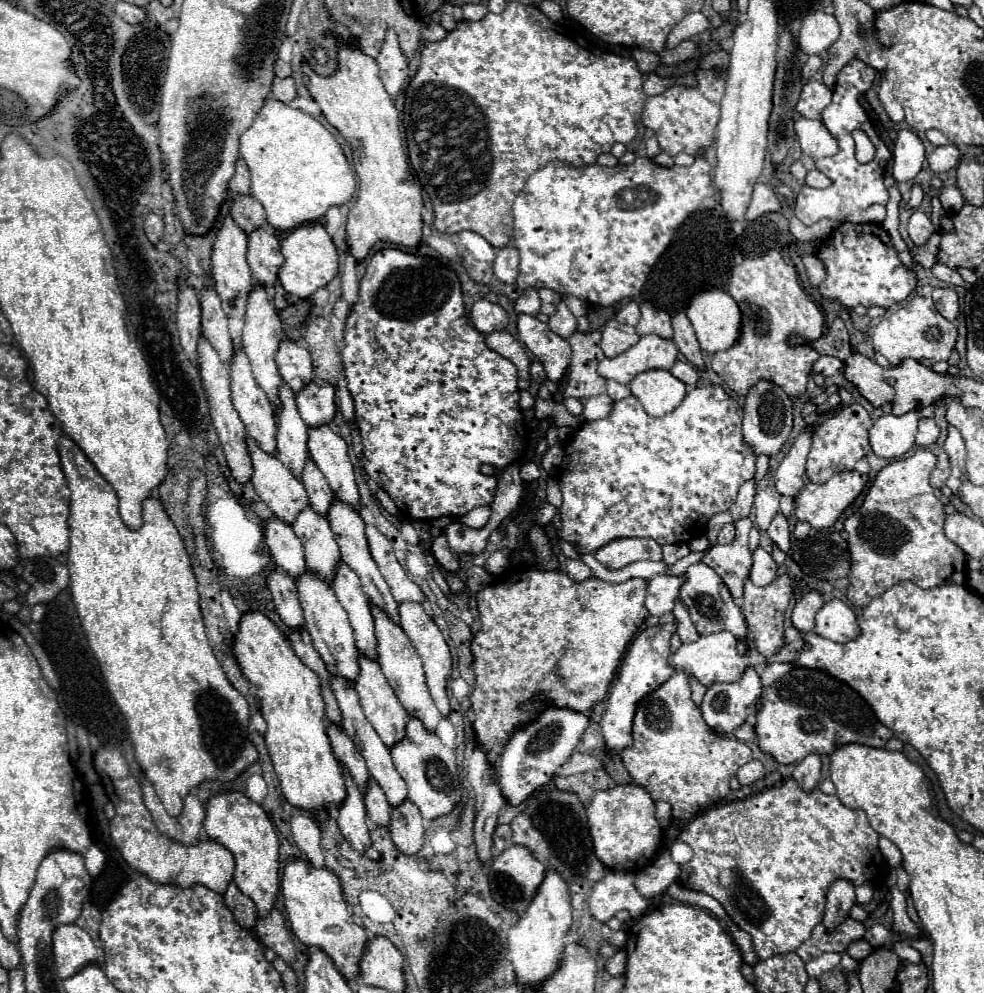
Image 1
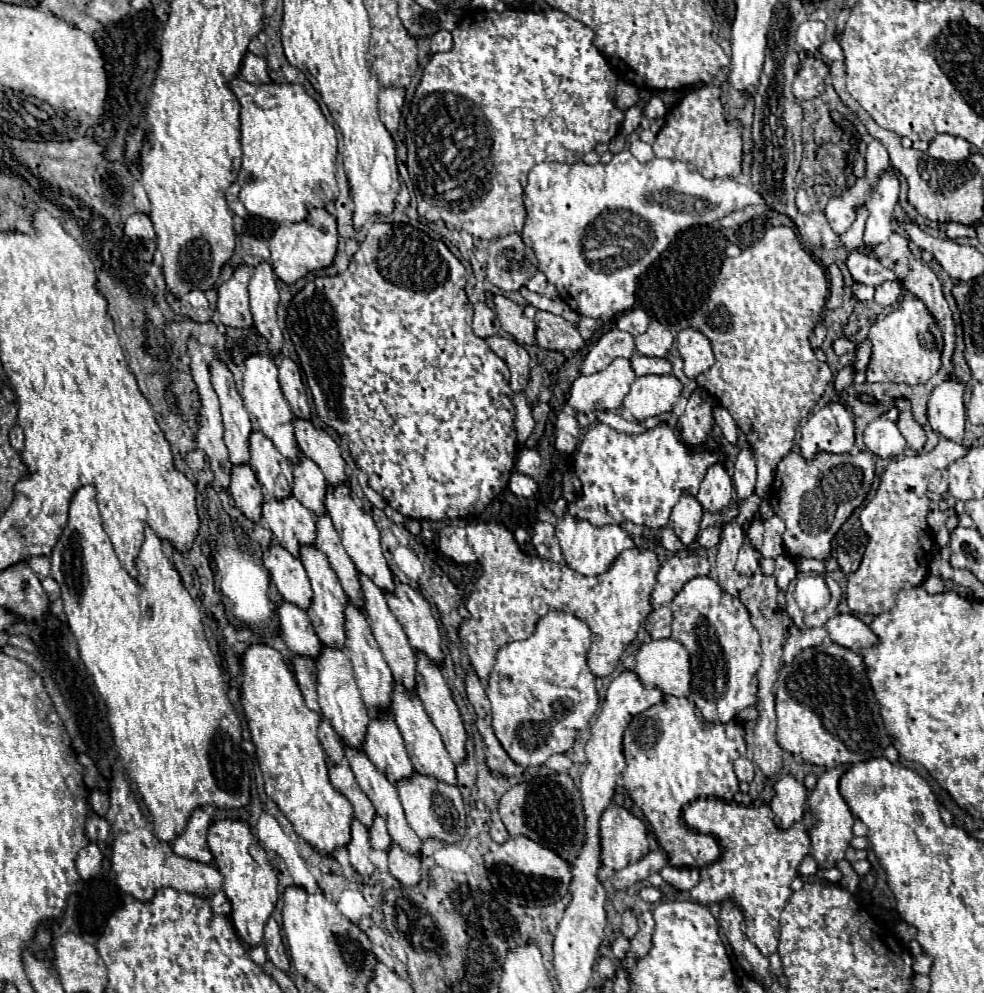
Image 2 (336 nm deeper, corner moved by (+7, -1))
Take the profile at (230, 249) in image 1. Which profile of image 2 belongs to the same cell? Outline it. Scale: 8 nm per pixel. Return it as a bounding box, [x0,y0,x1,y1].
[217,266,253,328]

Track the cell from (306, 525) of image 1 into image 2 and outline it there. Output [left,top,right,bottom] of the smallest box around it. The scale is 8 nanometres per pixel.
[301,546,347,650]

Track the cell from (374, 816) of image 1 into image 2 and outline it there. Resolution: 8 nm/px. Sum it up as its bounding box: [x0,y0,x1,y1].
[369,818,393,850]

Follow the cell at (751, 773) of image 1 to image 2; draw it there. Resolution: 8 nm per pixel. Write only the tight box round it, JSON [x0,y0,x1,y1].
[735,756,755,782]

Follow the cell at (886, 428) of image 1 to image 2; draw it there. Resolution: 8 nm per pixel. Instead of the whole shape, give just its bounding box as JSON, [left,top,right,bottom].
[865,418,905,458]

